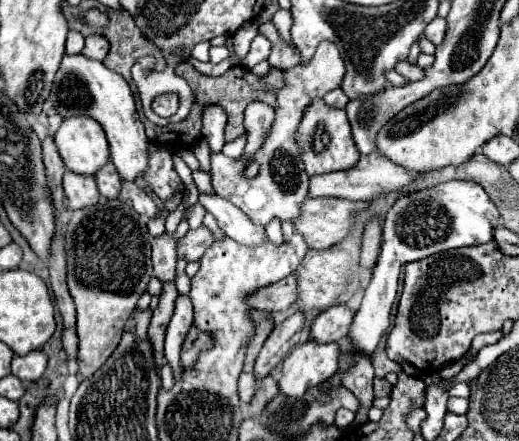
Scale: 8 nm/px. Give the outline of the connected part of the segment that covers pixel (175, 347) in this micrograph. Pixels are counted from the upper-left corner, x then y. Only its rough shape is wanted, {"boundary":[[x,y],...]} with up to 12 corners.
{"boundary":[[178,295],[168,323],[164,357],[180,377],[180,349],[192,327],[192,303]]}

